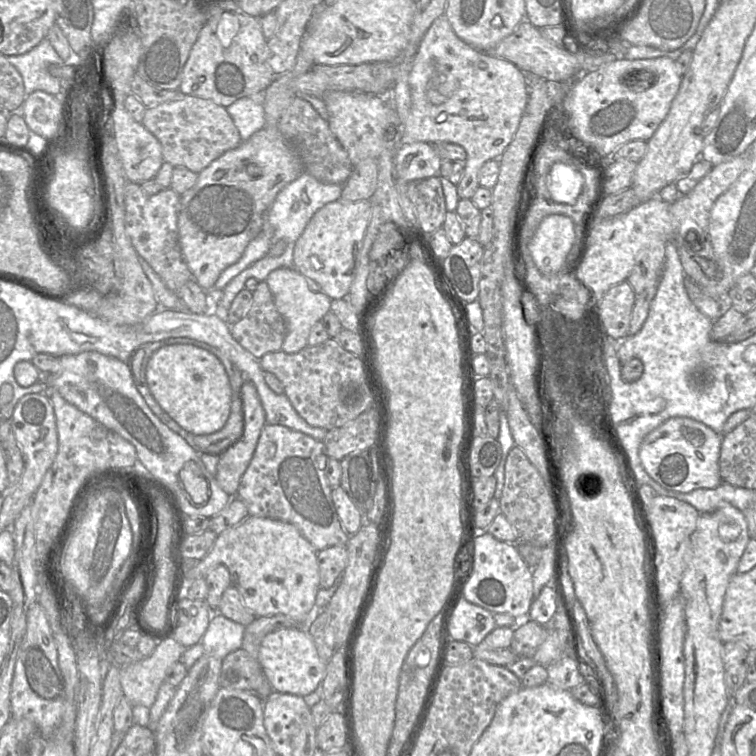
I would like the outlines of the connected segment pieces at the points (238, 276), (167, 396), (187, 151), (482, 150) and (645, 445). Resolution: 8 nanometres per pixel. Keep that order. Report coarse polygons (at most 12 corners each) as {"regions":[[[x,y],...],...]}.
{"regions":[[[302,172],[277,194],[261,232],[220,274],[227,321],[248,278],[294,267],[297,239],[342,184]],[[191,344],[163,346],[146,380],[184,430],[224,427],[223,364]],[[191,95],[146,107],[164,162],[197,174],[242,142],[225,107]],[[443,14],[412,61],[401,144],[450,142],[457,193],[501,157],[529,95]],[[669,418],[643,438],[647,474],[688,493],[722,483],[721,434],[691,418]]]}

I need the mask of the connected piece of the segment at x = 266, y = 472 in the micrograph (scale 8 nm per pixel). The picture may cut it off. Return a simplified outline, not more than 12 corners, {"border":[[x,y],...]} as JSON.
{"border":[[266,424],[237,497],[316,551],[346,546],[323,441]]}

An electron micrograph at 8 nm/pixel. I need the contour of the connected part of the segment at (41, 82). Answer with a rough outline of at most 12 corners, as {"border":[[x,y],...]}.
{"border":[[47,38],[28,52],[7,56],[22,76],[25,98],[60,92],[48,66],[63,65]]}

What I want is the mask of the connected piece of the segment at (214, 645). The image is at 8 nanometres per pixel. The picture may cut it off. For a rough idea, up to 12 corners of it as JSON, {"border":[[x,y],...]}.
{"border":[[222,614],[207,627],[204,653],[223,660],[242,648],[245,626]]}

